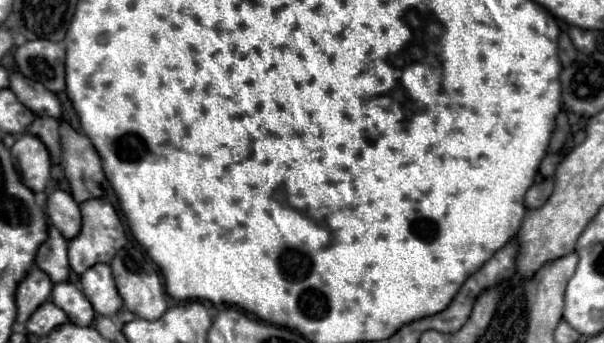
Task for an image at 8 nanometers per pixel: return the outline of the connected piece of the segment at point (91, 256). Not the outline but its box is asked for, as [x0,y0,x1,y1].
[68,197,126,275]

